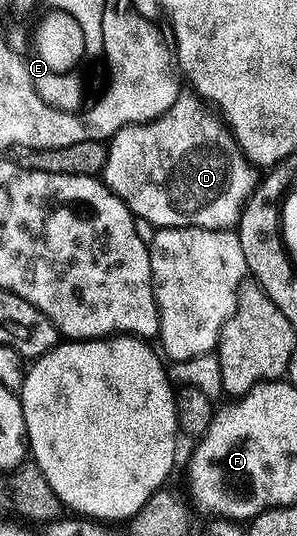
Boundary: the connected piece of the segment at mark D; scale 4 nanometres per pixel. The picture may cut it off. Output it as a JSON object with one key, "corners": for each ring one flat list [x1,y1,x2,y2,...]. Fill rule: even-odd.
{"corners":[[181,93,174,105,149,123,134,123,123,127,107,144,108,156,102,172,102,182,126,204,136,218,145,218,157,229,161,227,235,228,240,210,252,195,258,182,257,172,245,159,232,138,231,131,195,94]]}

